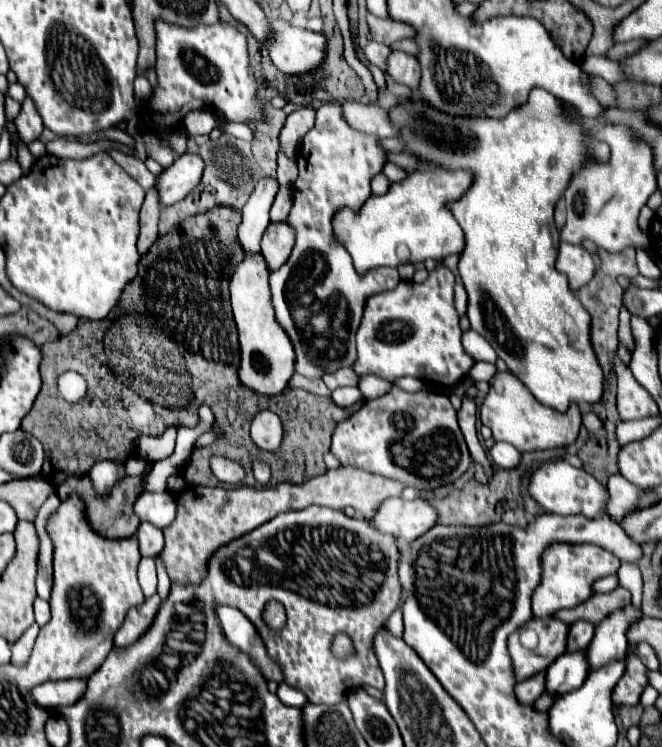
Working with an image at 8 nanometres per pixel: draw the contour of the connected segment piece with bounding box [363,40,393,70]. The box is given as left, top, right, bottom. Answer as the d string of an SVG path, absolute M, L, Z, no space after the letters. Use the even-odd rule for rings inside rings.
M369 42L365 48L363 48L363 52L365 52L365 56L367 56L367 60L369 62L373 62L375 66L379 66L381 70L385 70L385 66L387 66L387 58L389 58L389 54L393 52L389 46L383 46L383 44L377 44L377 42Z

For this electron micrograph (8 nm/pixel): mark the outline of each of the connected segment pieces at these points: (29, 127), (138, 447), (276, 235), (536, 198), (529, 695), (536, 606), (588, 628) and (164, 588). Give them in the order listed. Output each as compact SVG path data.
M29 98L23 102L21 114L15 118L15 126L17 126L17 132L25 144L31 144L33 140L37 140L41 136L45 126L35 110L35 104Z
M167 428L163 436L151 438L151 436L141 436L133 442L135 454L143 456L145 460L161 460L173 454L175 448L175 428Z
M285 222L267 226L263 240L261 240L261 254L263 254L269 270L279 270L279 266L283 266L283 262L291 254L293 242L295 242L293 230L287 228Z
M533 88L531 94L529 94L529 100L525 104L519 104L515 106L505 118L469 118L469 116L451 116L447 112L441 112L437 108L433 108L431 104L427 104L423 98L419 98L419 94L413 94L411 98L399 102L397 106L389 108L387 114L389 114L389 120L391 124L397 128L399 132L399 140L405 148L405 152L417 156L421 162L427 162L427 164L433 164L433 166L441 166L445 170L471 170L473 174L473 184L469 186L469 190L455 202L449 204L449 210L451 214L455 216L455 220L459 222L459 226L463 228L465 232L465 248L459 256L459 276L465 284L465 290L469 294L469 306L467 306L467 318L471 322L471 328L475 332L479 332L493 348L495 352L499 354L499 358L505 360L507 368L523 382L527 384L527 388L531 390L531 394L545 406L551 406L555 410L567 410L569 402L597 402L603 394L603 372L601 372L601 366L595 358L595 352L591 350L591 340L589 340L589 314L587 310L581 306L581 302L575 298L575 294L569 290L567 286L567 276L561 274L557 268L555 268L555 258L557 258L557 250L559 250L559 230L555 228L555 222L553 222L553 210L555 210L555 204L561 200L561 196L565 194L569 182L571 182L571 174L575 176L589 160L591 162L607 162L611 150L609 150L609 144L597 140L591 130L587 130L581 122L575 122L577 118L581 118L579 112L575 112L573 108L569 110L567 106L571 104L565 104L565 102L559 102L559 98L555 98L553 94L541 90L541 88Z
M539 672L533 678L523 680L515 686L515 696L517 696L519 704L523 704L523 706L531 706L531 702L535 702L541 694L543 694L543 672Z
M567 542L549 544L541 560L541 582L531 596L533 616L547 618L561 608L571 608L577 606L579 602L585 602L591 596L591 584L599 578L615 574L620 565L621 562L616 556L595 544L567 544Z
M575 622L569 628L565 652L583 652L583 650L587 650L587 646L593 638L593 632L595 632L595 626L591 622Z
M159 556L155 557L155 563L158 577L157 594L162 600L165 600L170 592L171 581L166 572L166 568L163 564L163 561L161 560L161 558L159 558Z

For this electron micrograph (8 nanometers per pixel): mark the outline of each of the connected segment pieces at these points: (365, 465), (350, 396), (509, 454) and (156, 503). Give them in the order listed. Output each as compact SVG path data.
M397 386L385 396L365 400L351 418L339 422L333 432L331 452L341 466L353 466L371 474L395 478L419 492L453 484L471 464L471 454L449 396L427 390L411 394Z
M337 388L337 390L333 390L333 402L337 404L337 406L343 406L343 408L349 408L349 406L353 406L355 402L359 402L359 400L363 400L363 394L361 394L361 390L359 388Z
M495 442L493 448L489 450L489 454L493 456L493 460L497 462L499 468L513 468L519 462L519 452L507 442Z
M143 492L139 494L135 506L133 506L137 518L141 522L149 522L157 528L167 528L175 518L175 498L167 492Z

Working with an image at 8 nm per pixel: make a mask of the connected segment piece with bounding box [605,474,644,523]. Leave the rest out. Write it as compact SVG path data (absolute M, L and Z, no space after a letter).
M611 474L608 479L607 489L609 500L605 510L613 514L613 518L620 523L626 512L635 506L644 491L630 482L627 482L621 474Z

